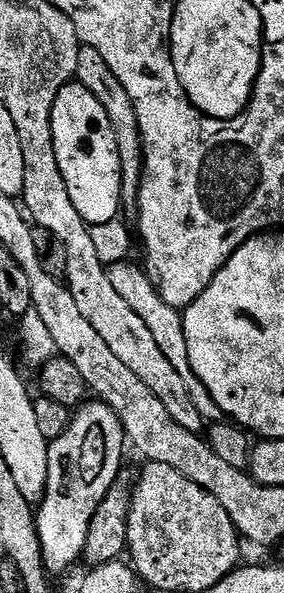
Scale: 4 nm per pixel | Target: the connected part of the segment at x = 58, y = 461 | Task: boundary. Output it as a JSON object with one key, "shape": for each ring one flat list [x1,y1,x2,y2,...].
{"shape":[[99,399,77,408,68,430,50,442,48,482,44,500,35,510,45,569,68,569,83,558,90,519,94,519,98,503,102,503,106,491,110,491,114,479,122,472,124,445,126,449,124,427,118,415]]}

